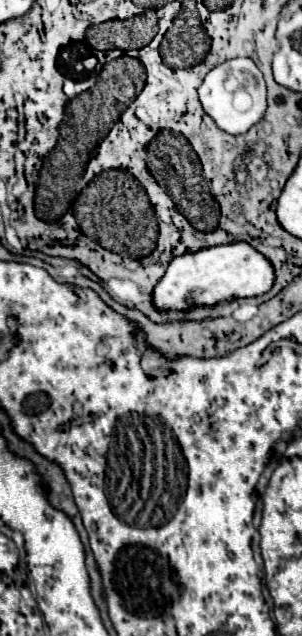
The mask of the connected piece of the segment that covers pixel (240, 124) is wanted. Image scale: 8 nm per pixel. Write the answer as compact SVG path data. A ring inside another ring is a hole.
M233 58L209 70L199 86L199 102L207 116L215 120L215 124L233 136L247 134L257 122L261 122L267 110L267 88L261 70L251 58Z

